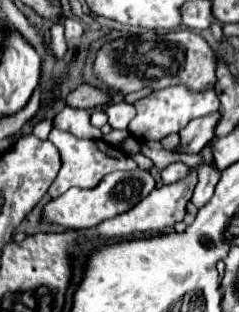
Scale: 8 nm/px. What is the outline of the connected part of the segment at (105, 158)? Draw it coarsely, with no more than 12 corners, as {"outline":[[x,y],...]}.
{"outline":[[53,127],[61,153],[51,197],[93,189],[107,173],[137,163],[101,139],[79,139]]}

